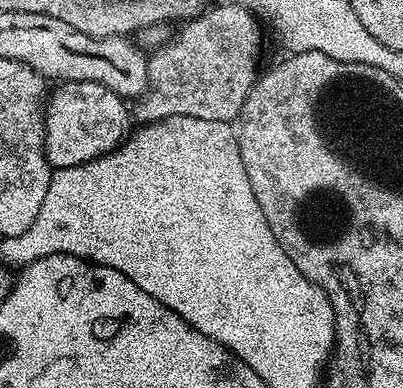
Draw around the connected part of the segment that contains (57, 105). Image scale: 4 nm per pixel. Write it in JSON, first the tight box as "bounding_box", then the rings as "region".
{"bounding_box":[43,82,129,168],"region":[[[59,82],[56,87],[46,99],[43,116],[43,151],[52,168],[80,166],[123,145],[129,134],[129,106],[124,99],[100,82]]]}

